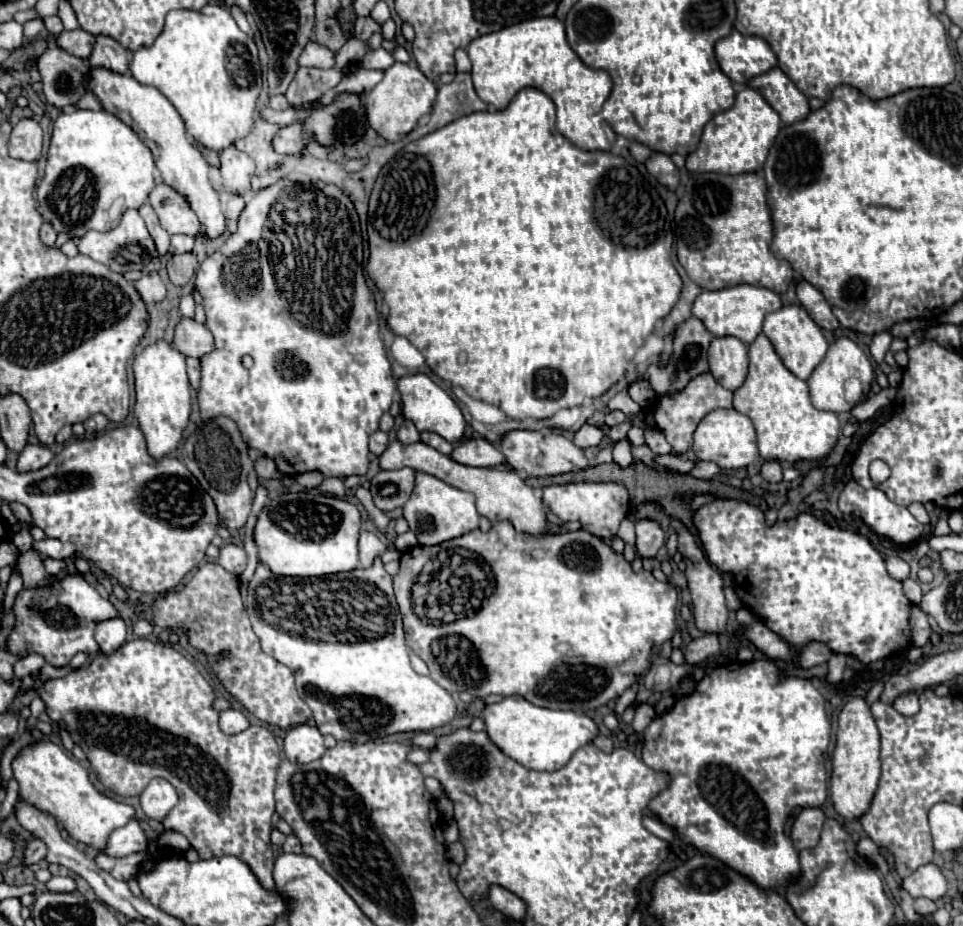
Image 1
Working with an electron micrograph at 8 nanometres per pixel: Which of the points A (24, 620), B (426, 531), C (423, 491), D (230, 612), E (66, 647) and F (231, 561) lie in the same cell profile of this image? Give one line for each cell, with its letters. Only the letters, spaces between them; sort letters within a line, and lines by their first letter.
A E
B C
D
F

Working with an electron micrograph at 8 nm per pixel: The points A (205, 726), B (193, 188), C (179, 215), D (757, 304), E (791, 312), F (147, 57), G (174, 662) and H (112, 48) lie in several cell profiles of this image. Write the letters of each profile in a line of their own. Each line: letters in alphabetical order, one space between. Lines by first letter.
A G
B
C
D
E
F
H

